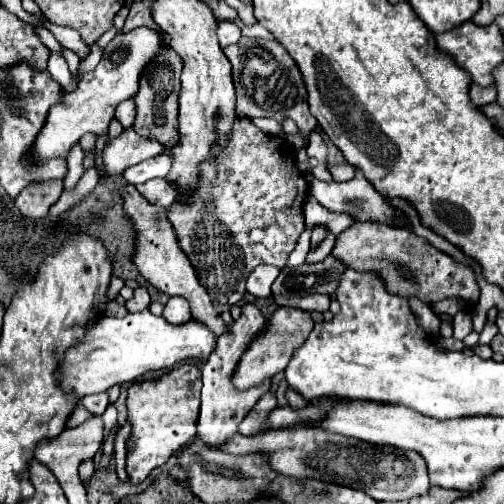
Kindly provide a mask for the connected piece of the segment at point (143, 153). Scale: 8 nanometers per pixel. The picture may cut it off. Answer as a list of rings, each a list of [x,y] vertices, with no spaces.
[[[126,128],[120,136],[108,140],[108,144],[104,146],[102,172],[104,176],[118,176],[126,168],[144,162],[152,156],[158,156],[160,152],[164,152],[164,146],[160,142],[138,136],[132,128]]]

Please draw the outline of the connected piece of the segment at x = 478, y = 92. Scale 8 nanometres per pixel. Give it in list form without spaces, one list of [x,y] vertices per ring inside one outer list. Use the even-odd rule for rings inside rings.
[[[470,84],[470,100],[472,104],[480,106],[480,104],[488,104],[488,102],[494,102],[496,100],[496,88],[492,86],[478,86],[478,84]]]

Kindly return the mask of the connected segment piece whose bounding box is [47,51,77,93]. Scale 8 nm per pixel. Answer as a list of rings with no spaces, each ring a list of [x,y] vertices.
[[[50,51],[47,70],[64,92],[73,92],[77,88],[77,81],[72,76],[68,64],[61,53]]]

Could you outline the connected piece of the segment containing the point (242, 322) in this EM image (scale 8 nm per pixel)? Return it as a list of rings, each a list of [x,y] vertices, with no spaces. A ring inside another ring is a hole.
[[[244,304],[242,306],[242,314],[238,320],[234,320],[232,324],[228,324],[228,330],[218,338],[218,346],[216,352],[212,352],[212,356],[206,360],[204,368],[202,368],[202,408],[200,408],[200,418],[196,422],[198,426],[198,438],[208,444],[208,446],[222,446],[226,444],[234,434],[238,434],[238,426],[240,422],[248,416],[248,412],[252,410],[252,406],[268,392],[270,388],[270,380],[268,384],[262,384],[260,388],[250,388],[244,392],[236,392],[230,384],[230,376],[236,368],[236,360],[240,360],[240,356],[246,352],[248,348],[248,340],[252,340],[252,336],[256,334],[256,328],[260,328],[260,324],[264,324],[264,314],[258,310],[256,304]]]

